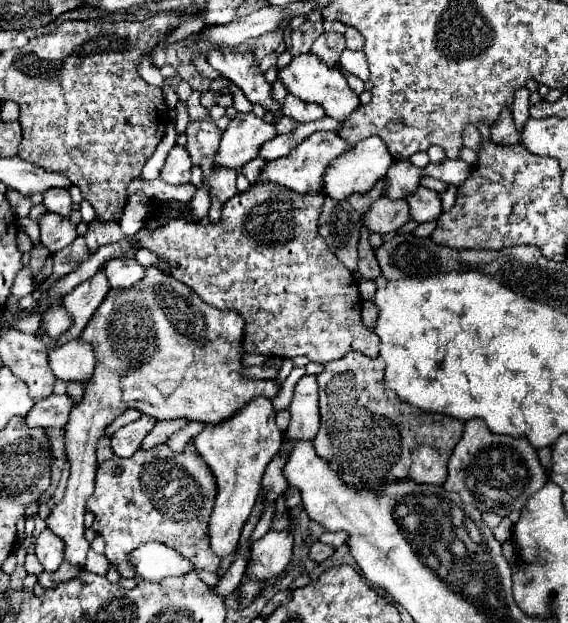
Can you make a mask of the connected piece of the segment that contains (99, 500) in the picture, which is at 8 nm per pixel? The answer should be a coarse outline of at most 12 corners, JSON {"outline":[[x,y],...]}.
{"outline":[[194,443],[98,467],[86,503],[110,563],[160,541],[216,571],[216,483]]}

